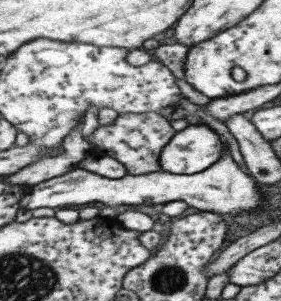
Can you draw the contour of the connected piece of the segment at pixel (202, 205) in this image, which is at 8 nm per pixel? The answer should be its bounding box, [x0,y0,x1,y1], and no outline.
[19,151,263,218]

